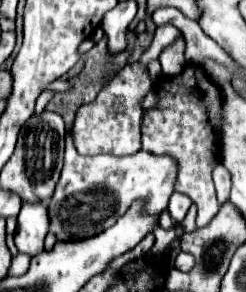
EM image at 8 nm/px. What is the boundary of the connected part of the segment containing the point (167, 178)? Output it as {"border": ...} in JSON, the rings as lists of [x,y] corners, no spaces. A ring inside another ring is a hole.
{"border":[[[68,132],[68,134],[66,134],[66,156],[64,156],[62,176],[60,176],[60,182],[58,182],[58,186],[56,186],[54,196],[48,200],[50,234],[56,236],[56,242],[70,242],[70,240],[80,240],[80,238],[92,238],[92,236],[104,232],[106,228],[110,228],[122,214],[128,212],[128,208],[130,208],[136,200],[142,200],[142,202],[146,204],[146,212],[148,212],[148,214],[160,214],[160,212],[168,206],[168,200],[170,200],[170,196],[172,196],[172,192],[174,192],[174,180],[176,180],[176,162],[174,162],[170,156],[154,156],[154,154],[146,154],[146,152],[142,152],[142,150],[136,152],[136,154],[132,154],[132,156],[122,156],[122,158],[118,158],[118,156],[82,156],[82,154],[76,152],[76,148],[74,148],[74,144],[72,144],[72,136],[70,136],[70,132]]]}

